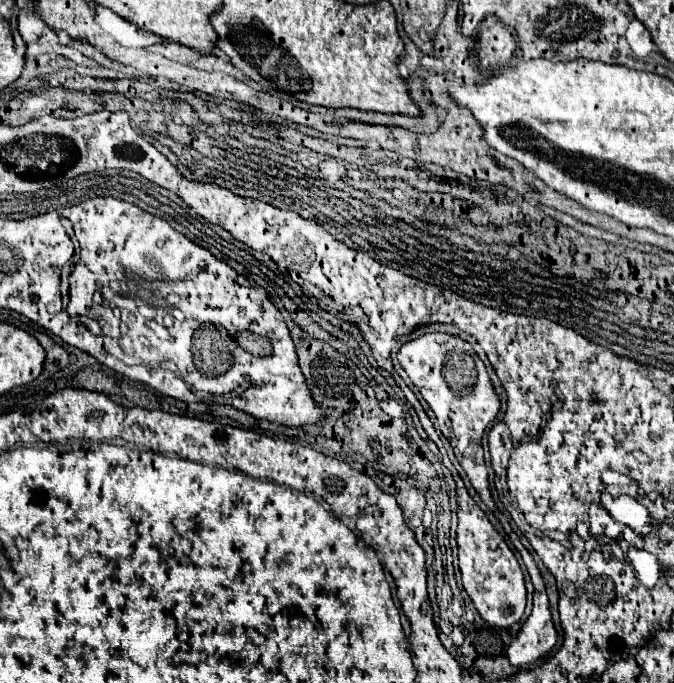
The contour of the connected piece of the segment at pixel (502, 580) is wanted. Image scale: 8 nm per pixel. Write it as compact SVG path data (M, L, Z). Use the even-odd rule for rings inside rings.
M456 479L458 487L458 567L462 573L462 585L474 603L480 617L492 627L512 627L524 615L526 607L526 587L522 569L512 553L512 549L504 543L502 535L488 521L486 513L474 503L468 495L464 481Z

